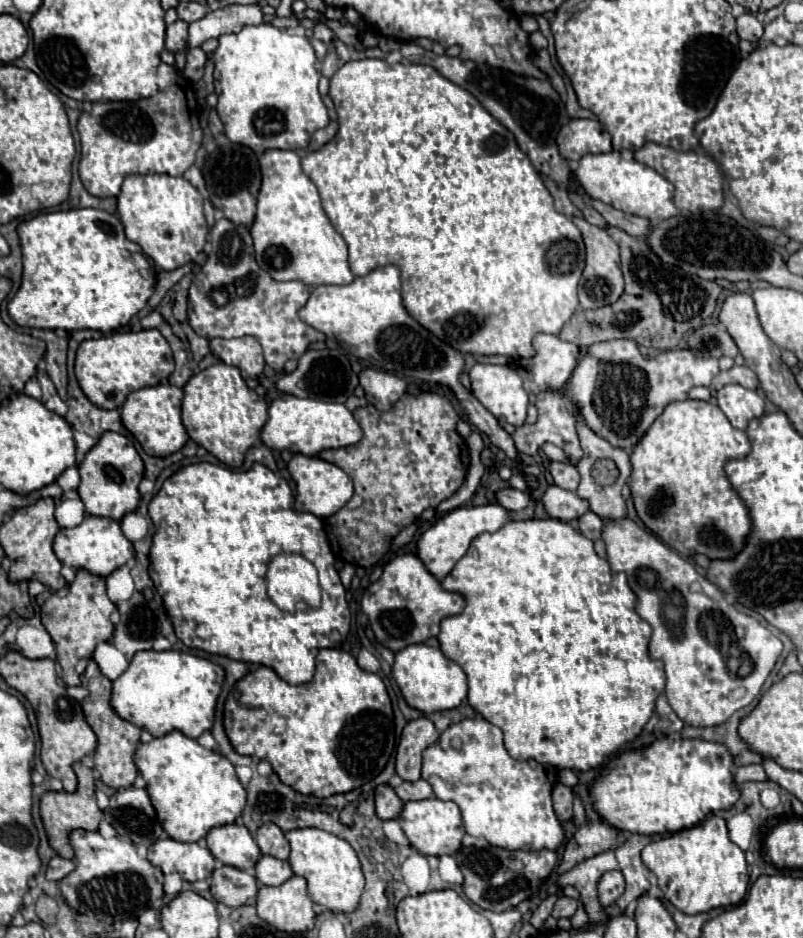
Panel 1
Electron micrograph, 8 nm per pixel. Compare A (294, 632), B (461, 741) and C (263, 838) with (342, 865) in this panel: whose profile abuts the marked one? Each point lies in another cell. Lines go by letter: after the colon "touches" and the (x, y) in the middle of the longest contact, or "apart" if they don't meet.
A: apart
B: apart
C: touches (289, 845)

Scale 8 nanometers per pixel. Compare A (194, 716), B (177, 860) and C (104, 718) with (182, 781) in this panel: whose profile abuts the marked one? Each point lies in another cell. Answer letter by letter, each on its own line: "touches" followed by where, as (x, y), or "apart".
A: touches (180, 732)
B: touches (194, 842)
C: touches (133, 758)

